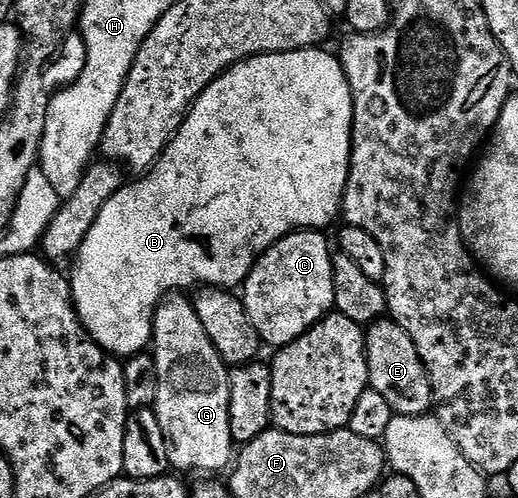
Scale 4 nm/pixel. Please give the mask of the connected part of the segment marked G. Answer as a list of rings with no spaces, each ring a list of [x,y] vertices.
[[[172,292],[155,309],[155,319],[150,337],[153,339],[153,357],[157,368],[157,400],[153,407],[161,432],[165,432],[165,444],[174,469],[200,470],[200,475],[215,476],[218,470],[226,471],[233,462],[233,443],[229,428],[229,380],[231,370],[221,360],[213,340],[201,325],[194,301],[186,293]]]

